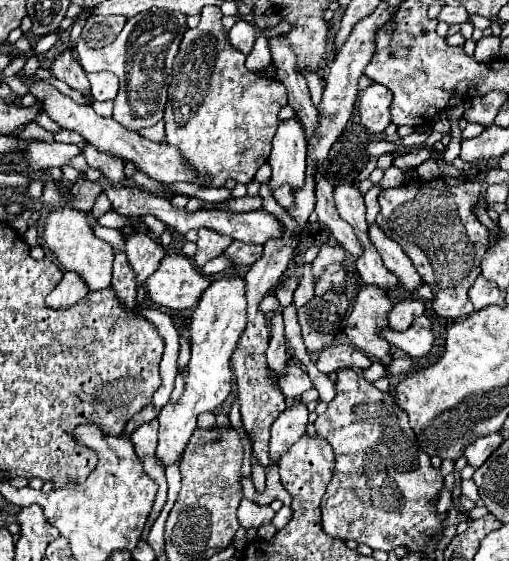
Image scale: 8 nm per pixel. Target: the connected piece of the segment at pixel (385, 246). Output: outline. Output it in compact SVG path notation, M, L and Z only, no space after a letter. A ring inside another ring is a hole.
M370 225L370 239L376 245L378 253L382 255L382 261L386 263L386 267L398 277L400 287L414 293L416 289L420 289L424 285L424 281L416 273L416 267L412 265L410 257L402 251L402 247L396 241L388 239L378 225Z

